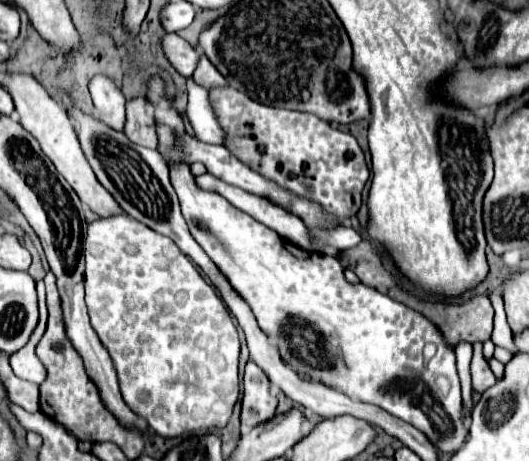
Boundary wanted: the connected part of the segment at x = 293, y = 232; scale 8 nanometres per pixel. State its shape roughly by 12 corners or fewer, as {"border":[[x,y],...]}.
{"border":[[210,173],[196,177],[282,239],[314,251],[308,227],[262,197]]}

